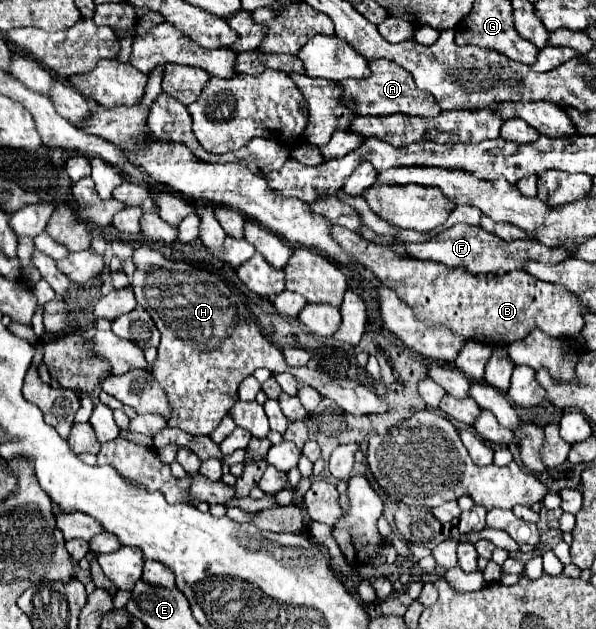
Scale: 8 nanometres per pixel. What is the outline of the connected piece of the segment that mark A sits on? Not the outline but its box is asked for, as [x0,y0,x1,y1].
[343,59,441,117]

